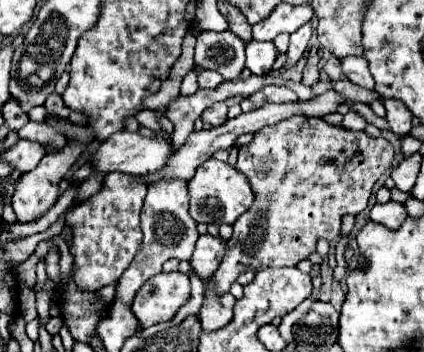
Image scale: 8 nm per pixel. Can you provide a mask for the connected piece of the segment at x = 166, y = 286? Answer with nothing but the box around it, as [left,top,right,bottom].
[133,272,189,328]

